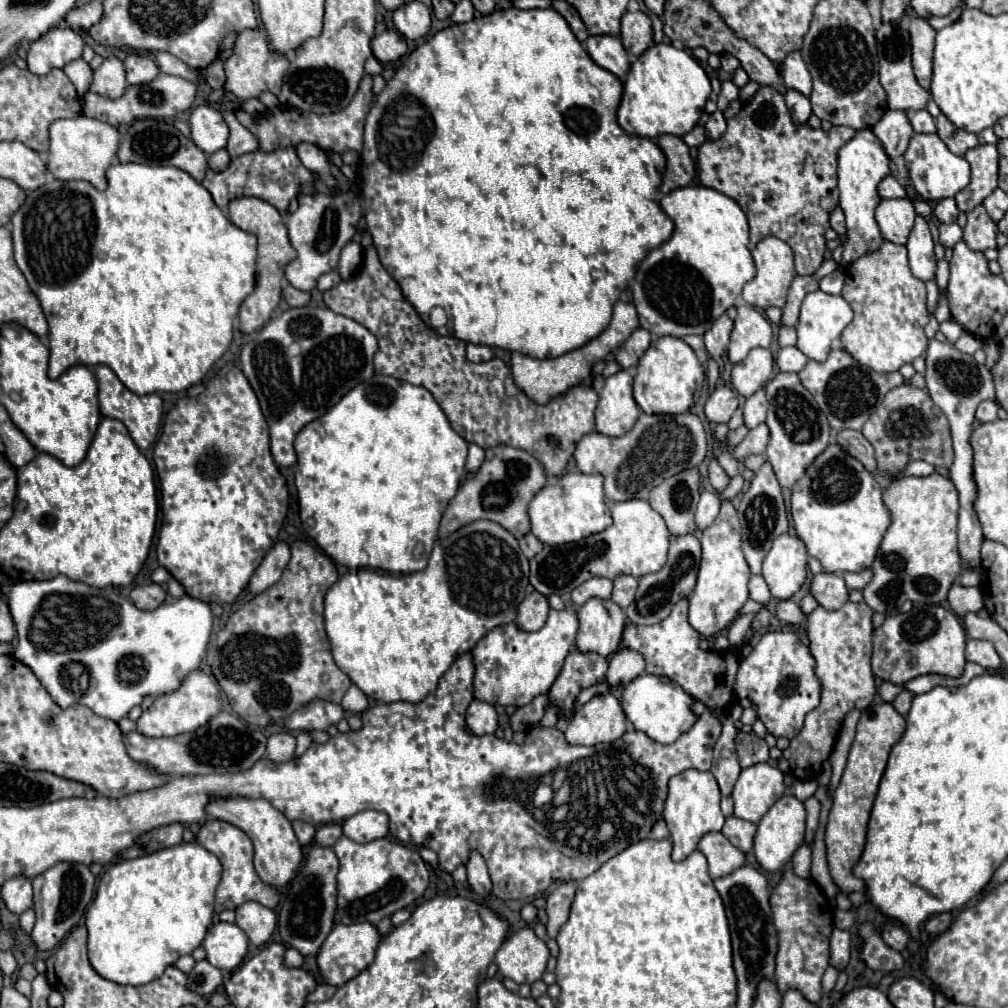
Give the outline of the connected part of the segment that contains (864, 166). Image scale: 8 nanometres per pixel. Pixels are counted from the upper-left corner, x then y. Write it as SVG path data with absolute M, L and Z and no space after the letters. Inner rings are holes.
M859 129L853 139L849 139L841 149L839 149L839 167L837 167L837 177L839 177L839 207L845 213L847 219L847 245L843 251L843 261L841 265L849 265L859 255L865 255L867 251L873 251L883 243L883 237L879 233L879 227L875 223L875 207L881 201L877 195L877 185L879 181L889 175L889 159L871 129Z

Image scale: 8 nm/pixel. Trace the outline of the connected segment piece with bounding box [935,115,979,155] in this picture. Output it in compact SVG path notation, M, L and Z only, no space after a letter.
M939 115L939 117L935 119L935 123L937 123L937 135L939 135L941 141L949 147L951 153L955 153L955 155L965 155L967 149L979 145L975 133L967 133L967 131L963 131L963 129L955 127L945 115Z

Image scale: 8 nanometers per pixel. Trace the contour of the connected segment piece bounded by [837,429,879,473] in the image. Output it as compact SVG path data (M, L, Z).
M843 429L837 435L839 445L843 445L843 449L849 455L855 455L871 473L877 473L877 459L875 459L875 449L873 445L863 437L861 431L853 431L853 429Z

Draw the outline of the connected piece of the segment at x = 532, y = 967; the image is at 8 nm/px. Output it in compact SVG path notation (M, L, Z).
M531 927L511 933L495 955L499 973L515 983L533 983L541 979L549 961L549 949Z

